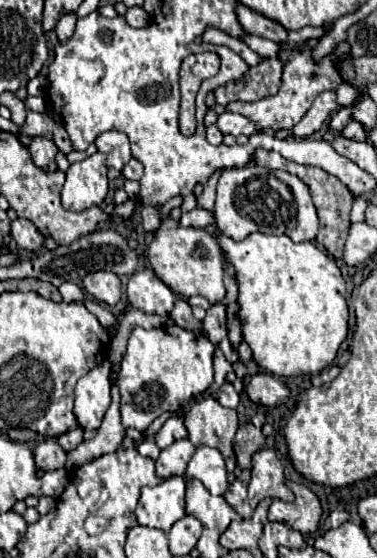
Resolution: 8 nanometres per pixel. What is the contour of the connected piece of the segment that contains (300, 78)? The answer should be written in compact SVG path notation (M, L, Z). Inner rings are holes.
M347 42L337 44L335 50L331 54L327 54L321 62L315 62L311 52L313 52L313 48L307 48L307 50L299 52L297 46L295 48L283 46L281 52L279 52L279 60L283 62L281 90L275 96L263 98L263 100L229 102L225 106L225 110L247 116L251 122L255 122L263 130L275 130L277 132L277 130L283 130L283 128L293 128L305 116L305 112L311 108L317 94L321 94L325 90L337 90L337 86L343 82L339 70L335 70L335 58L351 58L351 46L347 46Z

